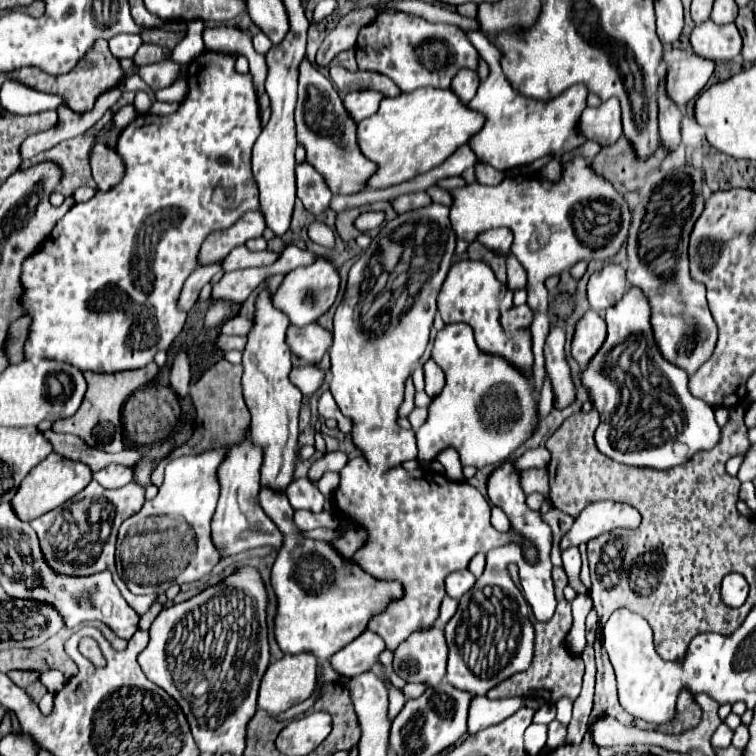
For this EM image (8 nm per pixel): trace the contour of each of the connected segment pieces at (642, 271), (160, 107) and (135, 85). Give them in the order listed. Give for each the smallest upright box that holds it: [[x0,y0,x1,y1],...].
[[626,166,716,374],[150,101,179,116],[118,76,154,98]]

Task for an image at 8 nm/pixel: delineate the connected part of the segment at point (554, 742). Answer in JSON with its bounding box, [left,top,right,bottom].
[546,720,566,749]

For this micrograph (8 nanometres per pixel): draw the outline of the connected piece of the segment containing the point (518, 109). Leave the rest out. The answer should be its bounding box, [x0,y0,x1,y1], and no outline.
[468,32,588,170]

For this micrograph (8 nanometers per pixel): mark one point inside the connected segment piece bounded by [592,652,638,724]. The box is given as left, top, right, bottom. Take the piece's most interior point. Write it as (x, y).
(606, 698)

